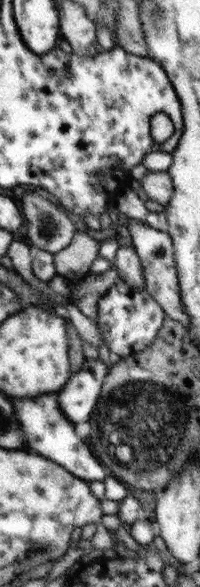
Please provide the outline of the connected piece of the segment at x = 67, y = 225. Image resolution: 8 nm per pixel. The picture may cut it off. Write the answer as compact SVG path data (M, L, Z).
M37 192L22 198L19 210L24 216L27 238L33 247L51 254L63 250L78 230L69 213L58 204L52 204Z

